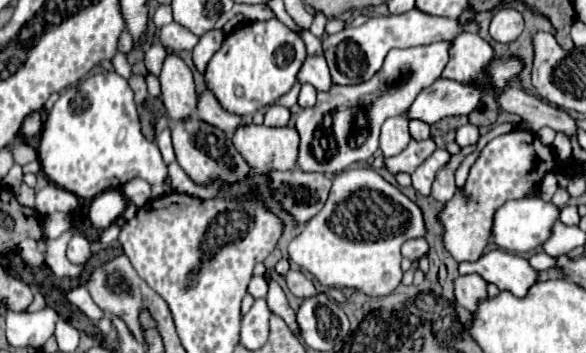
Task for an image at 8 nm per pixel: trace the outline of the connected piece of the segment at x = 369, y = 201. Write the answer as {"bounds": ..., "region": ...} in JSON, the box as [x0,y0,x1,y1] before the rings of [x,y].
{"bounds":[288,169,424,297],"region":[[[350,169],[336,175],[326,205],[306,223],[304,231],[290,241],[288,255],[294,265],[298,265],[302,271],[308,271],[322,287],[356,287],[366,295],[380,297],[392,293],[402,281],[402,243],[406,239],[424,235],[424,219],[416,203],[412,203],[386,179],[382,179],[374,169]]]}

